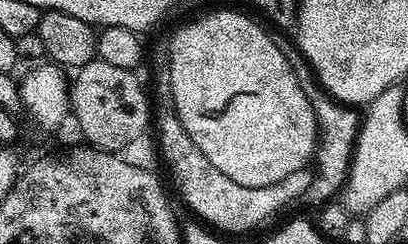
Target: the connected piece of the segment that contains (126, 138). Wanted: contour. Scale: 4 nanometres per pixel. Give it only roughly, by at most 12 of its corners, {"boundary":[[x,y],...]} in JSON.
{"boundary":[[101,58],[70,82],[89,147],[120,152],[150,126],[133,71]]}

